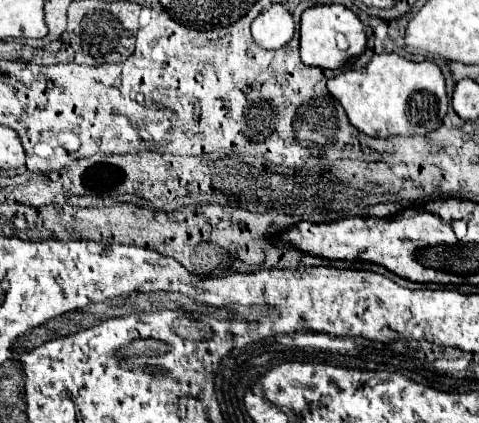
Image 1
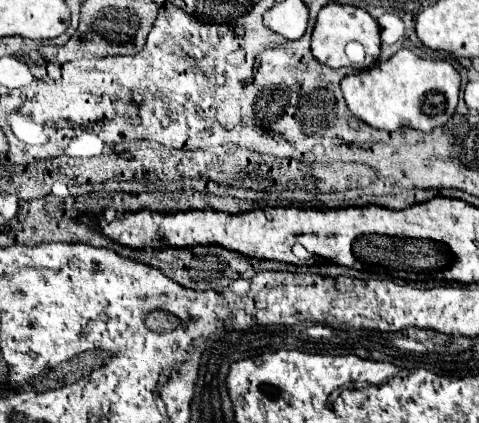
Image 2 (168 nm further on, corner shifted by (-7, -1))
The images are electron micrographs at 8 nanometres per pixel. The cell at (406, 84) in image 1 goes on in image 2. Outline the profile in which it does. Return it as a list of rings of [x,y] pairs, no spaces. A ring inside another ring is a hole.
[[[398,50],[386,62],[380,62],[362,72],[348,74],[340,82],[340,88],[344,92],[348,108],[372,128],[414,128],[432,132],[434,128],[444,126],[456,110],[460,74],[446,60],[424,60],[410,50]]]

